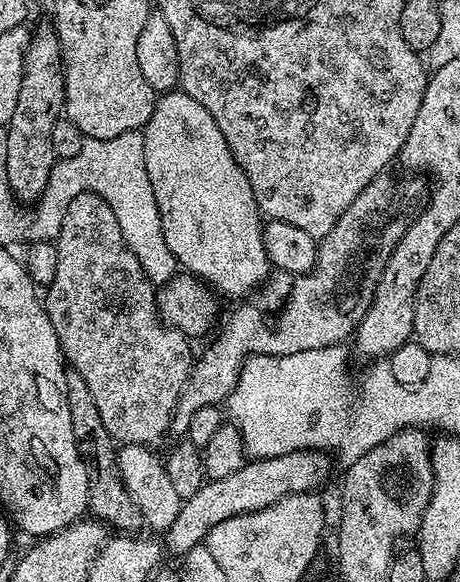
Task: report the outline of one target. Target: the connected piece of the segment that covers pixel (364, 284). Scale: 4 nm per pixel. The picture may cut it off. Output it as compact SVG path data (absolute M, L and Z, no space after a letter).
M381 175L372 180L342 211L338 223L330 227L324 237L319 238L316 247L316 262L309 273L293 277L291 273L273 272L268 280L255 290L232 313L228 326L220 333L220 338L195 358L192 374L188 377L188 386L184 388L176 413L172 416L173 434L187 434L190 427L190 415L207 405L219 406L227 402L234 387L240 382L240 373L244 370L244 362L252 355L298 355L298 351L314 351L331 345L344 345L355 334L362 323L370 303L376 298L376 288L384 274L390 255L398 247L402 235L412 226L421 209L426 204L426 185L420 181L395 181L389 175Z

